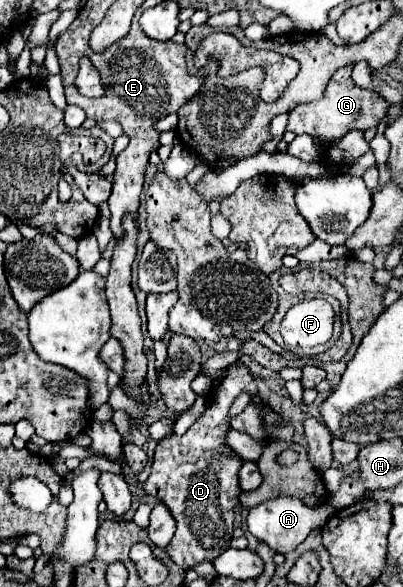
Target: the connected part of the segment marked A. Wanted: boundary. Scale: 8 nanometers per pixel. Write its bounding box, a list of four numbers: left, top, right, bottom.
[248,497,334,555]

